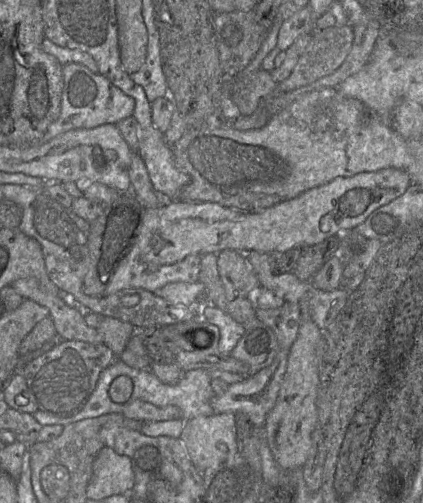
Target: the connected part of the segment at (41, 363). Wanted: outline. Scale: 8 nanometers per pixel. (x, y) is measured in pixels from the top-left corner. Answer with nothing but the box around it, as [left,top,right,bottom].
[22,340,117,417]

